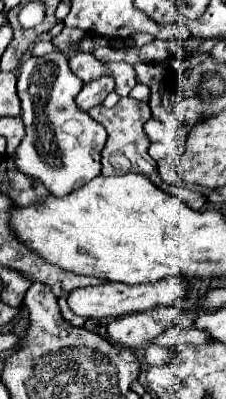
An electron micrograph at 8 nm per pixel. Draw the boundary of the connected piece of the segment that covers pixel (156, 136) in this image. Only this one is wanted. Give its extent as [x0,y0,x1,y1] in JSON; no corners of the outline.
[144,119,162,142]

